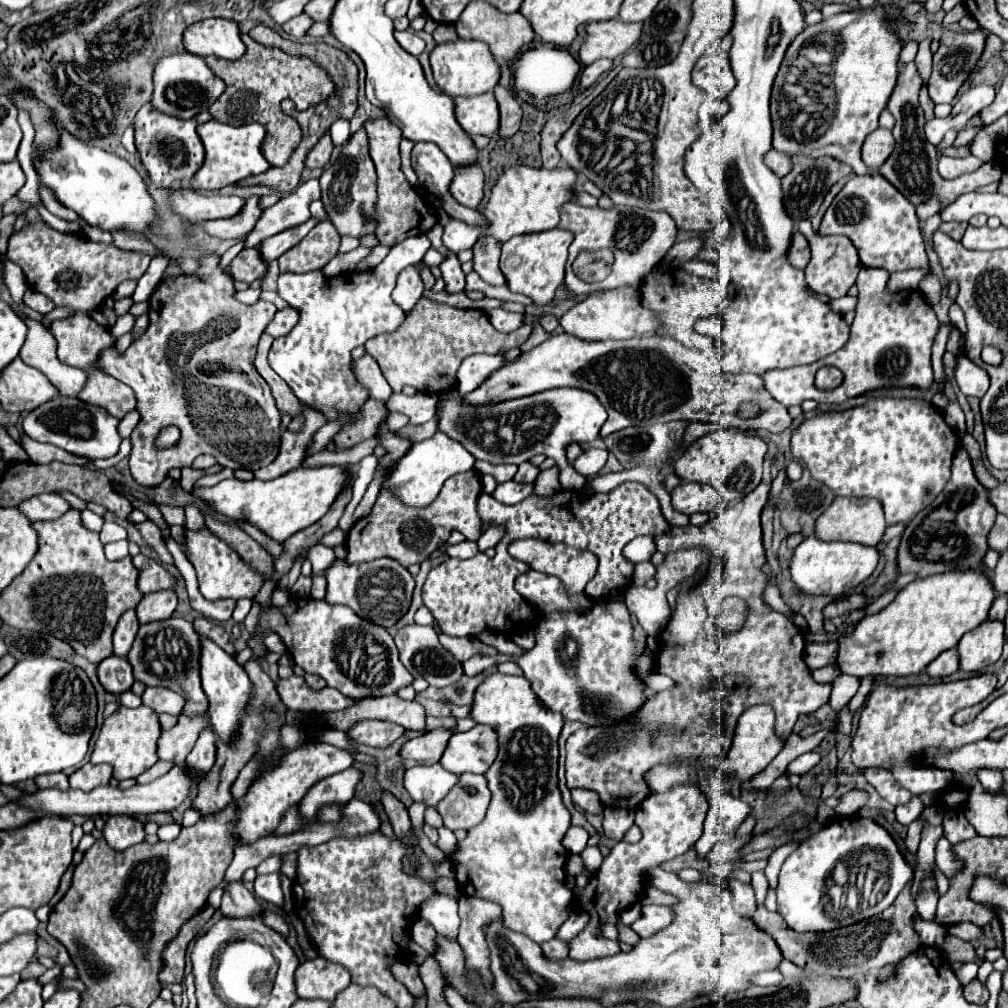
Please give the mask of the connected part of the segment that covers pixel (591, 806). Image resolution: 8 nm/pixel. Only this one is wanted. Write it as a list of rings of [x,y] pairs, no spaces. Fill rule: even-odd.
[[[574,788],[574,790],[572,790],[572,802],[574,802],[578,808],[582,808],[584,812],[602,814],[602,810],[604,810],[602,802],[598,800],[598,794],[596,794],[596,792],[590,792],[590,790]]]

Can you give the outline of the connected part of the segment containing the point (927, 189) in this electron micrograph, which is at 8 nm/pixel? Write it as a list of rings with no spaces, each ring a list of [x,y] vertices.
[[[914,62],[902,66],[900,64],[900,76],[898,76],[898,84],[890,96],[888,102],[888,110],[892,112],[892,116],[896,118],[896,126],[892,128],[892,134],[896,138],[896,148],[890,154],[890,160],[886,160],[886,164],[882,164],[882,168],[878,170],[898,192],[902,192],[914,206],[918,206],[920,202],[928,200],[930,196],[938,194],[942,200],[942,206],[954,202],[958,196],[966,194],[966,192],[974,192],[978,186],[986,186],[992,182],[998,182],[1002,176],[1002,170],[992,164],[986,162],[982,168],[978,168],[972,174],[962,174],[954,180],[944,180],[938,174],[938,150],[924,138],[924,112],[918,104],[918,90],[922,86],[922,80]]]

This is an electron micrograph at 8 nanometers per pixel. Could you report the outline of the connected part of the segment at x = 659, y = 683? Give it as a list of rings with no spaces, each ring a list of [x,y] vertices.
[[[654,674],[650,676],[650,682],[648,682],[648,694],[658,694],[662,690],[670,690],[674,688],[676,682],[670,678],[670,676],[662,676],[662,674]]]

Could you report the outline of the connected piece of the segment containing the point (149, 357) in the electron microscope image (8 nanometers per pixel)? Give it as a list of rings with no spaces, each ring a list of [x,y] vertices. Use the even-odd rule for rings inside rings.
[[[208,256],[200,260],[200,270],[196,276],[178,276],[178,280],[162,282],[150,296],[148,330],[134,340],[124,354],[114,352],[114,348],[106,348],[98,360],[98,368],[102,368],[104,374],[128,384],[136,394],[140,422],[130,436],[130,472],[140,486],[162,484],[172,468],[190,468],[200,454],[214,454],[220,466],[232,470],[246,468],[254,472],[268,466],[278,456],[282,436],[280,412],[270,386],[260,374],[256,374],[254,368],[256,344],[274,318],[276,306],[262,300],[246,306],[234,300],[232,280],[216,266],[218,256]],[[166,426],[178,426],[180,440],[172,448],[158,450],[156,438]]]

